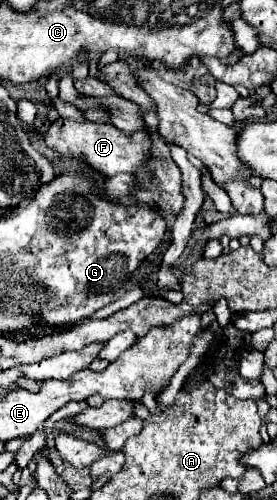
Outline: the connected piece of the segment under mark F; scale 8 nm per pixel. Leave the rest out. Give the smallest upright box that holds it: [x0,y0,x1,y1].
[44,118,148,176]

